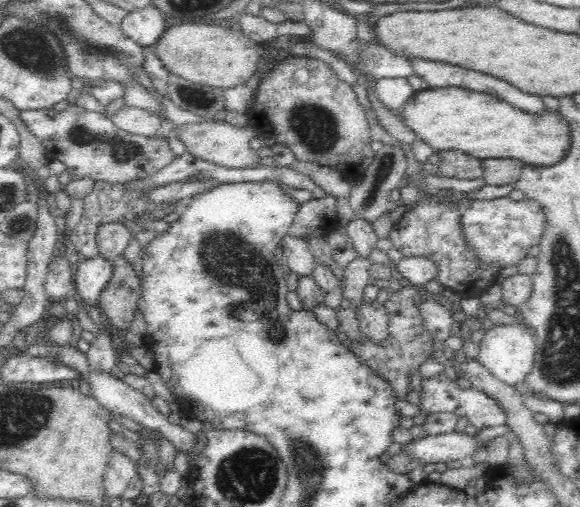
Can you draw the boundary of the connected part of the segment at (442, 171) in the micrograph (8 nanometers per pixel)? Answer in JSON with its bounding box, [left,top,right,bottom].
[437,148,483,179]

